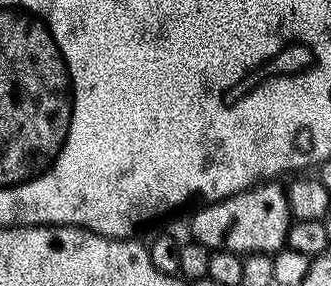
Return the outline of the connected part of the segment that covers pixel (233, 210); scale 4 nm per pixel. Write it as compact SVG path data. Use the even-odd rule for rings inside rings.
M268 180L258 186L252 186L249 190L242 190L219 202L204 204L194 211L191 218L190 237L206 246L208 250L228 250L240 256L249 254L271 254L274 251L284 249L287 241L287 229L292 224L291 201L287 198L287 191L275 180Z

